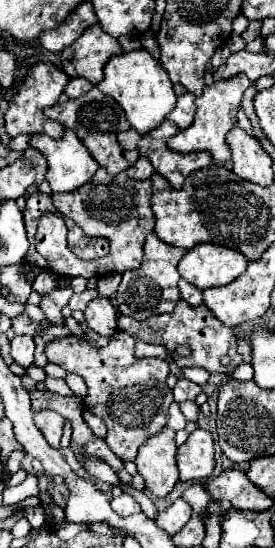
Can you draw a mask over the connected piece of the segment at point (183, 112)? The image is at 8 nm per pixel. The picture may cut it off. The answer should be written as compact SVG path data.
M174 85L174 91L176 91L176 97L178 97L178 103L174 107L174 111L168 115L168 119L172 123L176 123L180 129L186 129L192 119L194 119L194 113L196 113L196 107L194 107L194 95L188 93L182 85Z

